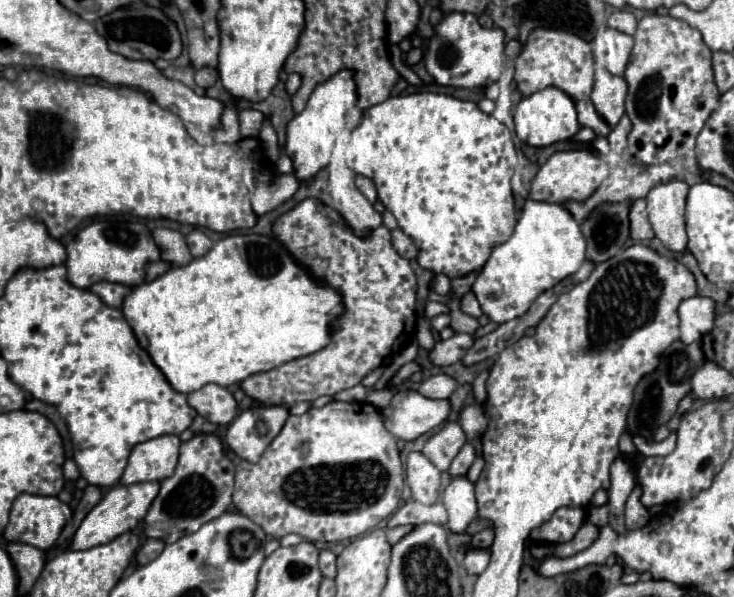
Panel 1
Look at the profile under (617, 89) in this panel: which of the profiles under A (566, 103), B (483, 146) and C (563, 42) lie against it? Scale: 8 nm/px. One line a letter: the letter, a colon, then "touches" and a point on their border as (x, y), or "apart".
A: apart
B: apart
C: touches (597, 113)

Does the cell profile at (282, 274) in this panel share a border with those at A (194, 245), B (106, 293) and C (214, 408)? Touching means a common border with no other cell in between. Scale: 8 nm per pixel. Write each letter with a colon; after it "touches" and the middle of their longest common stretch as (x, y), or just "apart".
A: touches (206, 252)
B: touches (125, 297)
C: touches (209, 383)

